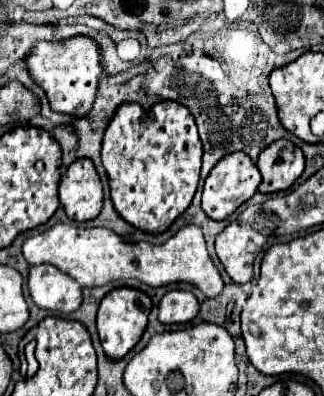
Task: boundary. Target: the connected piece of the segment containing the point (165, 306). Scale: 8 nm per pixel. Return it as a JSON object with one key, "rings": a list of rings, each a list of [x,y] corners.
{"rings":[[[172,289],[158,303],[158,319],[162,323],[188,323],[198,313],[198,299],[190,291]]]}

